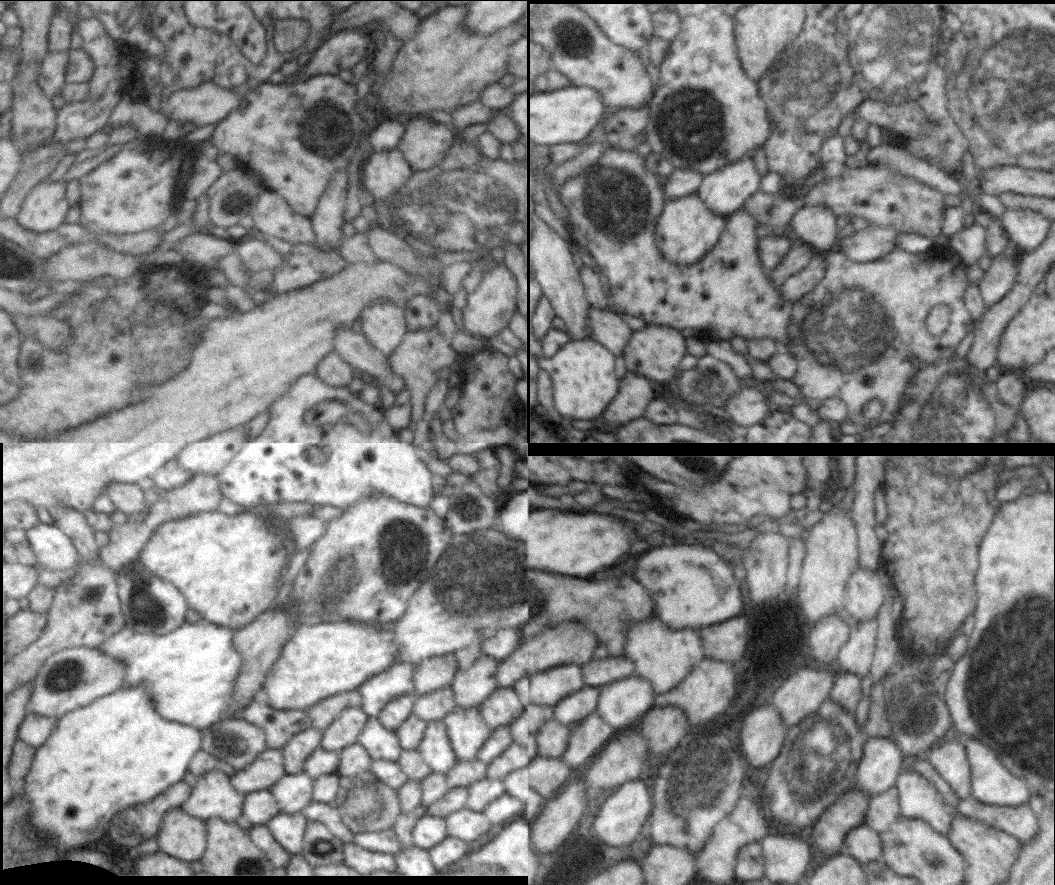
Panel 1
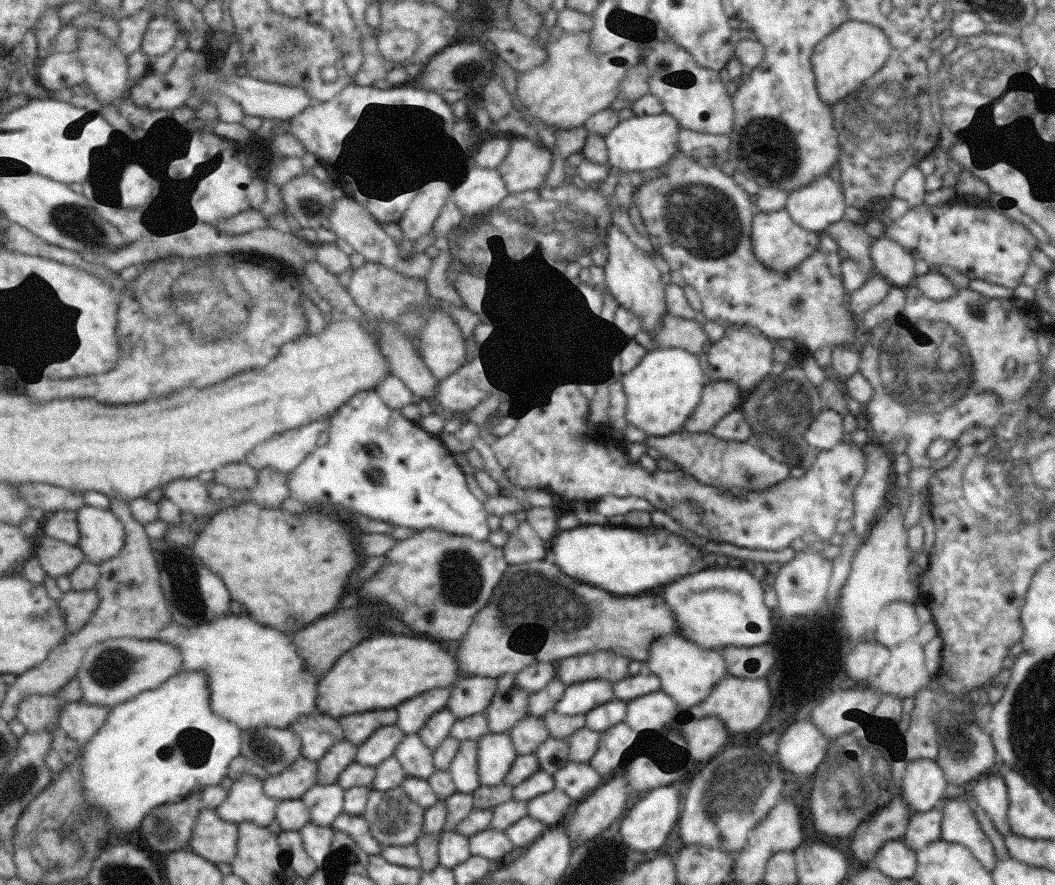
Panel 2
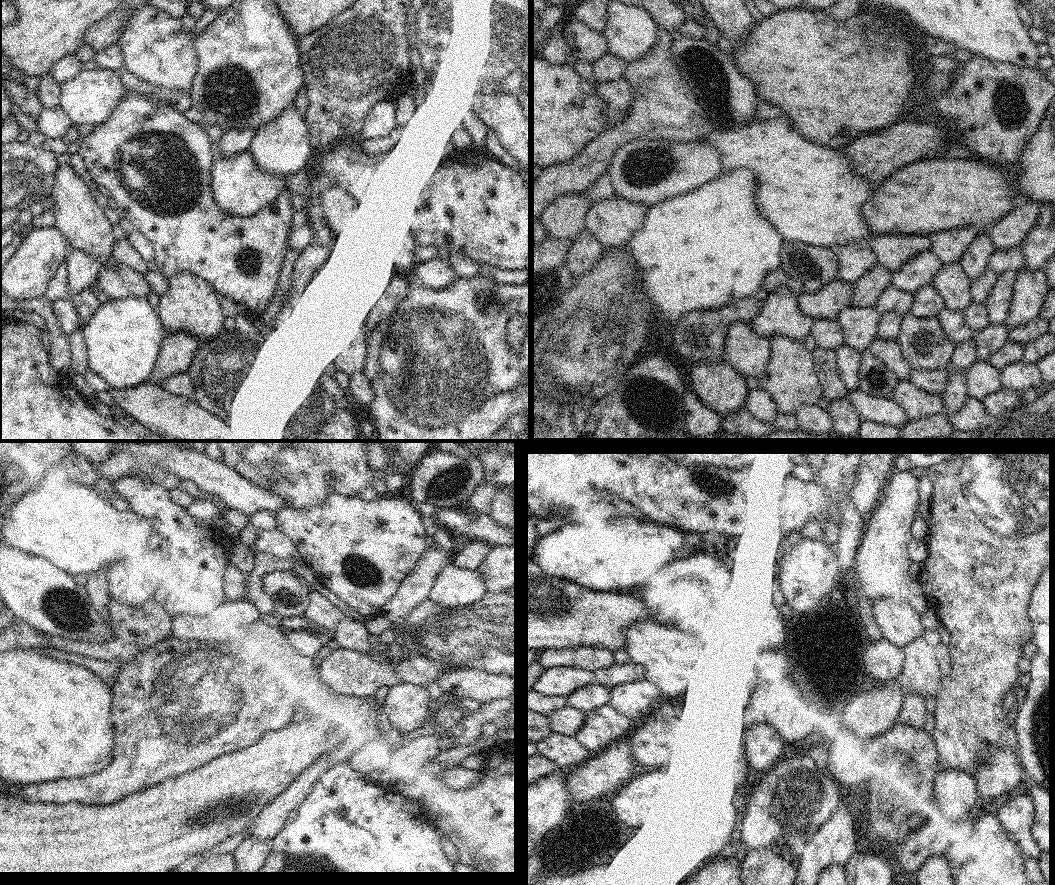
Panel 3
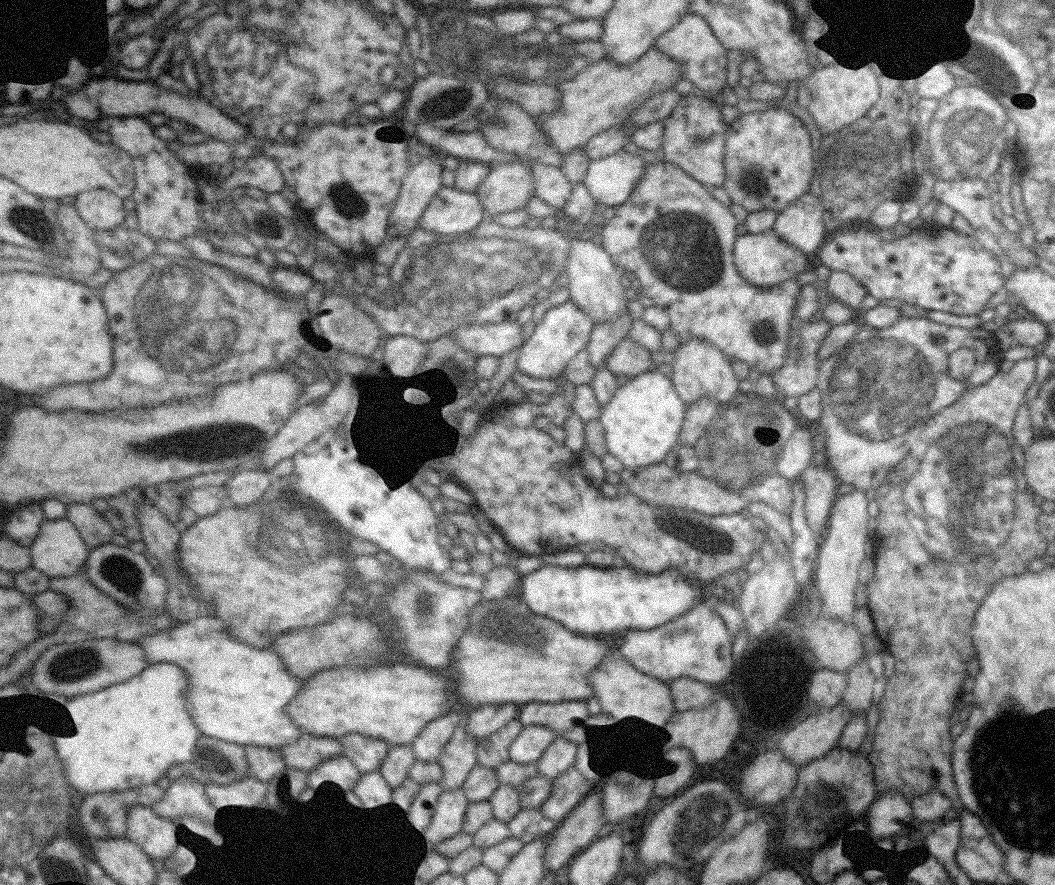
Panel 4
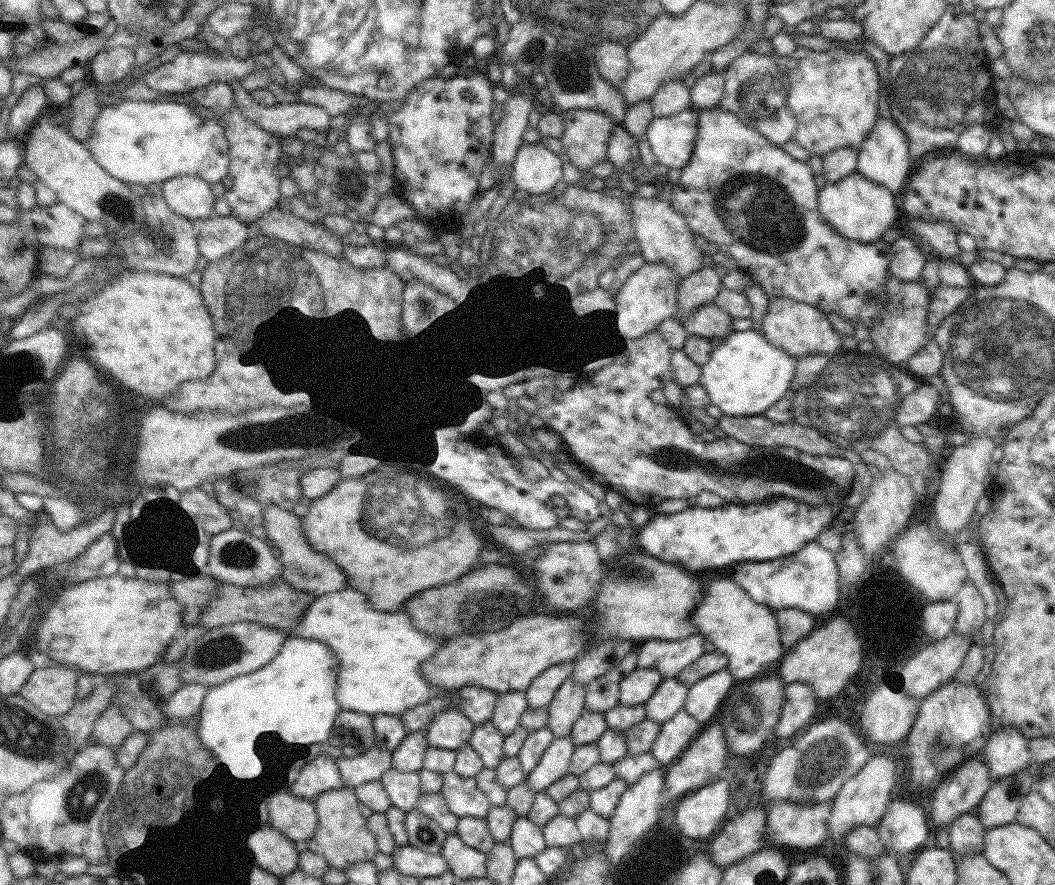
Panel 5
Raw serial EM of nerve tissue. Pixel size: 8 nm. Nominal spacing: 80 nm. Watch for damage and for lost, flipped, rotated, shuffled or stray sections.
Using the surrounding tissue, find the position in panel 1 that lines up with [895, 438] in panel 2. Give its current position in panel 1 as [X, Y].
[826, 405]

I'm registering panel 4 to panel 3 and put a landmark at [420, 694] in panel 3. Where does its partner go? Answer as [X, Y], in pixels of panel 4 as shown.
[418, 349]

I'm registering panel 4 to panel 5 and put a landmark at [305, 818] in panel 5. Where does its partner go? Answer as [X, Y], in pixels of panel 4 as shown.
[160, 833]

